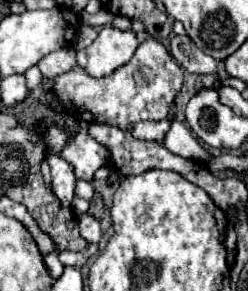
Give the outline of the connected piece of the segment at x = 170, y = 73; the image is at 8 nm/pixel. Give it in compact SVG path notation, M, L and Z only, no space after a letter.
M154 38L144 40L136 48L132 60L106 78L90 78L78 66L60 78L54 78L54 92L70 116L84 122L116 124L120 130L132 130L132 126L142 120L166 120L180 88L182 68Z

